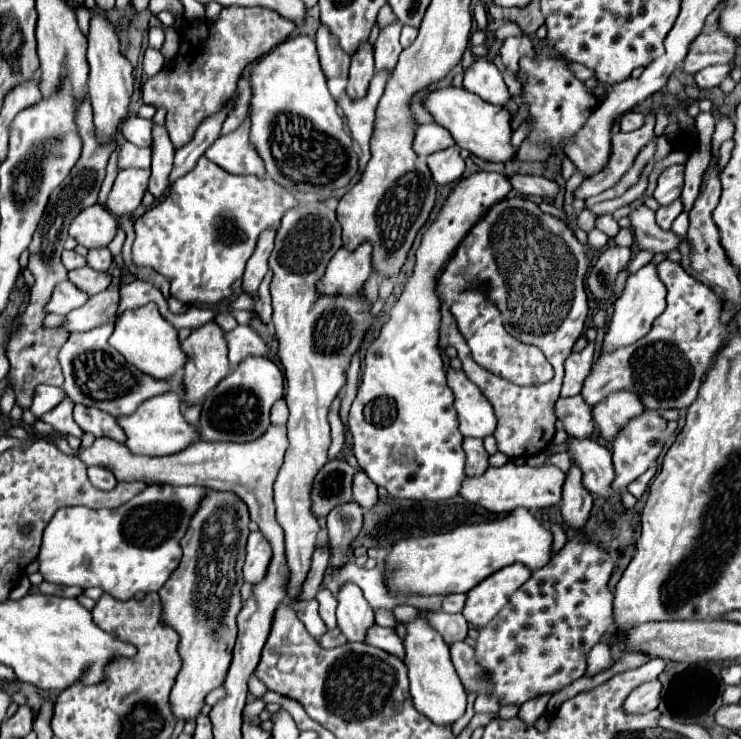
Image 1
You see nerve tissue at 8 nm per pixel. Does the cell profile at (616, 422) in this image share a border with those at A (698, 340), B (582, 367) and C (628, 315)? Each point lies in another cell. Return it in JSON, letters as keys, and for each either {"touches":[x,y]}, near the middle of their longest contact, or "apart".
{"A":{"touches":[619,390]},"B":"apart","C":"apart"}

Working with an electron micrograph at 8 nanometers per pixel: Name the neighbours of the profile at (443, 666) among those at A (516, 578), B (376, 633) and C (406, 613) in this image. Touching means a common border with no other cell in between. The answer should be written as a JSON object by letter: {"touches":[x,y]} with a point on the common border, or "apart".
{"A":"apart","B":{"touches":[404,649]},"C":{"touches":[413,619]}}

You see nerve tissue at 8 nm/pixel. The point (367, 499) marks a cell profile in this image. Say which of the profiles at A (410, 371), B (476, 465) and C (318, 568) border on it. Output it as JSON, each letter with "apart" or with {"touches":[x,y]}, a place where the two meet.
{"A":{"touches":[369,477]},"B":"apart","C":"apart"}

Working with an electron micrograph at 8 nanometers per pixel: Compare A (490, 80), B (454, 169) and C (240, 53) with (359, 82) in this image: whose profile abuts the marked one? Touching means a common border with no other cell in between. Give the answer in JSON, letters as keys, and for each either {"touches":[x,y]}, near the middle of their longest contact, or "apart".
{"A":"apart","B":"apart","C":"apart"}

